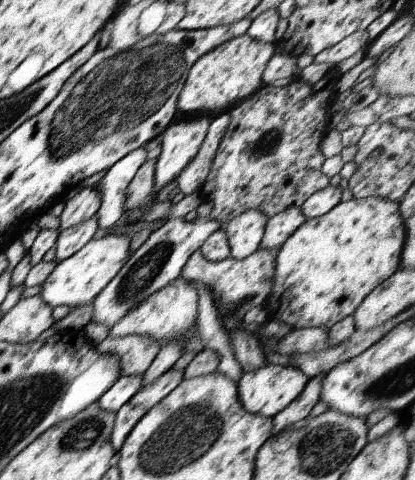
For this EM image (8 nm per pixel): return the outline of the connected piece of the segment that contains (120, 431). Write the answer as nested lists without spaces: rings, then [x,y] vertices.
[[[167,370],[166,374],[159,376],[153,384],[147,384],[141,388],[117,413],[111,434],[111,445],[115,454],[123,448],[129,432],[143,416],[149,412],[155,404],[159,404],[165,396],[168,396],[183,380],[184,370]]]

